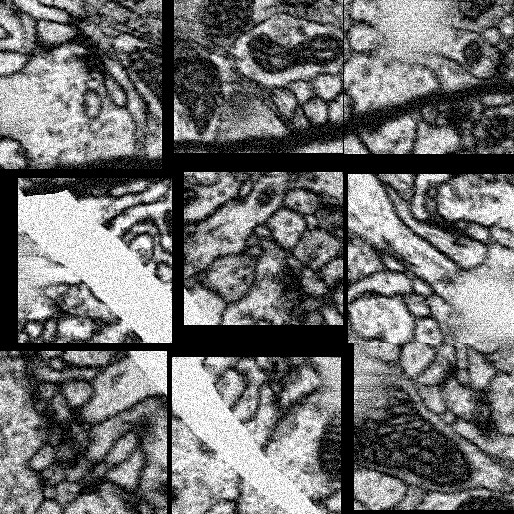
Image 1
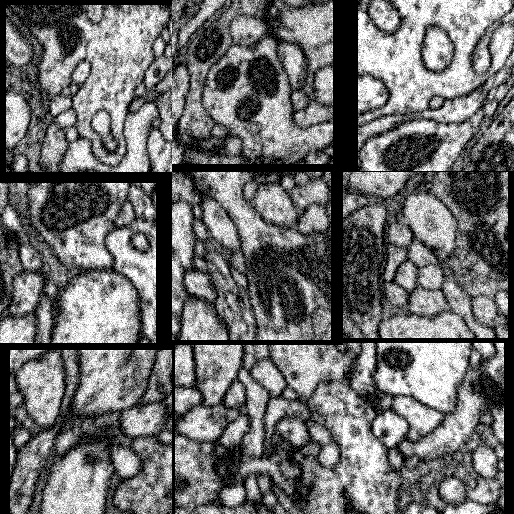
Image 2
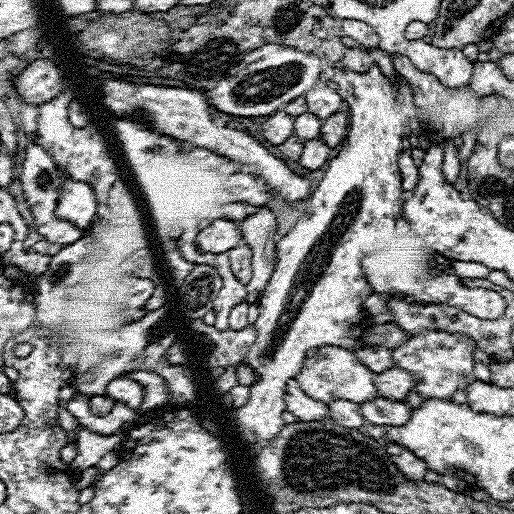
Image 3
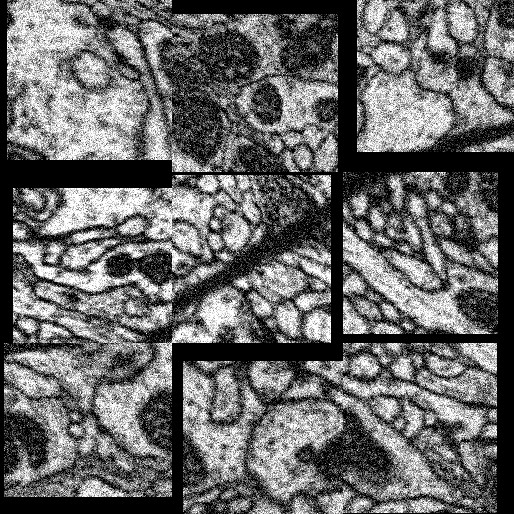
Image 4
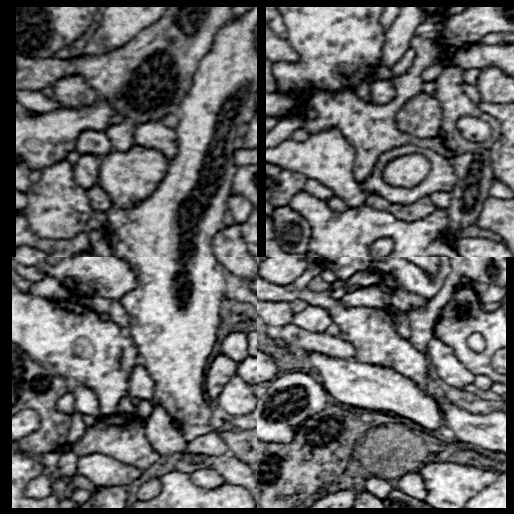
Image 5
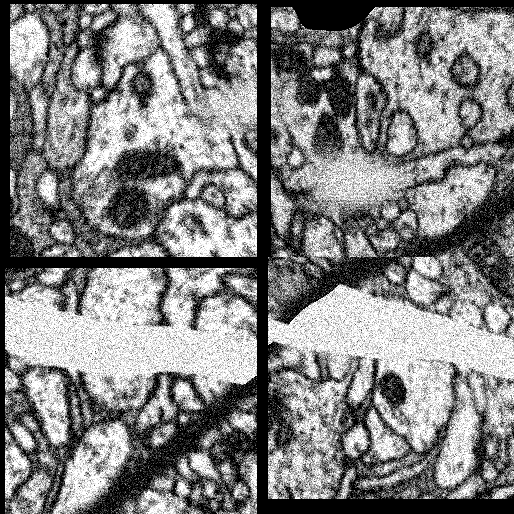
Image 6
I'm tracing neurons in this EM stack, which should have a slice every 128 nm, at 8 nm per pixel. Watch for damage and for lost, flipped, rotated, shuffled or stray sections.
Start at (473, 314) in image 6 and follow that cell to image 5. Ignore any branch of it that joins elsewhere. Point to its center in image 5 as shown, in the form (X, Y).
(210, 442)

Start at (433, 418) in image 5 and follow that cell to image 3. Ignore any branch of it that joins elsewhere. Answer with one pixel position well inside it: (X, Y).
(177, 112)

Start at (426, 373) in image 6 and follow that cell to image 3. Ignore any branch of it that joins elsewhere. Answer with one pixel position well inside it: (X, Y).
(306, 299)

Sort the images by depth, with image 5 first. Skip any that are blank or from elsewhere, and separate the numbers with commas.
5, 3, 1, 4, 2, 6

